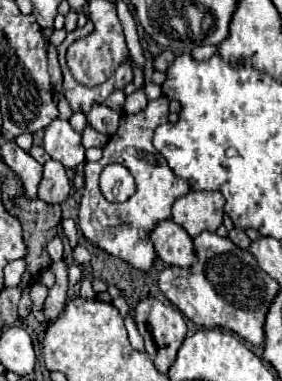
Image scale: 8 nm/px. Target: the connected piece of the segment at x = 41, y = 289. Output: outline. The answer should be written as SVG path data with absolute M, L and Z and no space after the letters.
M35 282L32 285L30 291L30 298L32 301L32 313L35 318L40 322L43 323L45 321L44 314L42 311L45 299L48 295L48 288L39 282Z

